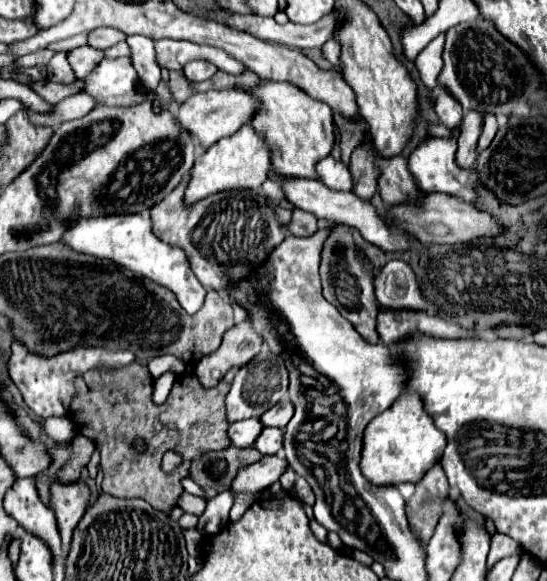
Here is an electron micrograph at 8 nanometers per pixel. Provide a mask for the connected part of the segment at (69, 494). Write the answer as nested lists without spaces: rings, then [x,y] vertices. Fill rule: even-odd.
[[[54,482],[50,486],[50,508],[54,510],[54,516],[58,520],[58,530],[62,536],[62,544],[70,546],[70,536],[78,520],[84,516],[86,502],[90,498],[90,492],[86,486],[80,484],[58,484]]]

